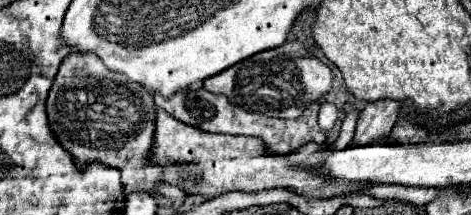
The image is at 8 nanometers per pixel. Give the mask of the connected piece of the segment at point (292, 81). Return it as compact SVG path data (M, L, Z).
M287 41L279 47L255 53L203 81L205 91L225 95L233 105L243 107L245 111L283 119L297 119L311 103L321 101L331 85L331 69L313 57L299 41Z

